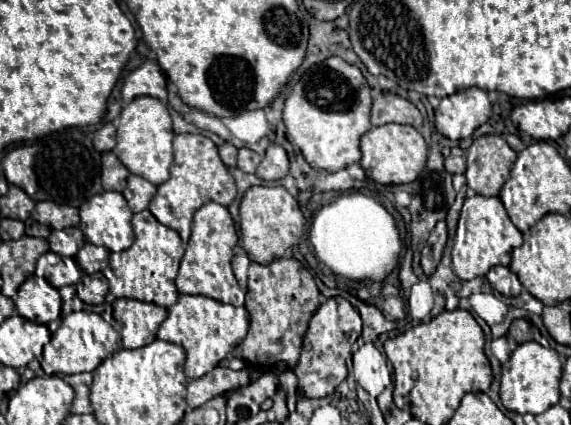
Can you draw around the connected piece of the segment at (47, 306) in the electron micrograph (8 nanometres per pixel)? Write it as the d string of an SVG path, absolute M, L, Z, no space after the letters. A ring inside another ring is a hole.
M28 277L18 289L16 297L16 309L18 313L36 323L50 323L60 319L60 293L56 287L52 287L48 281L42 277Z

